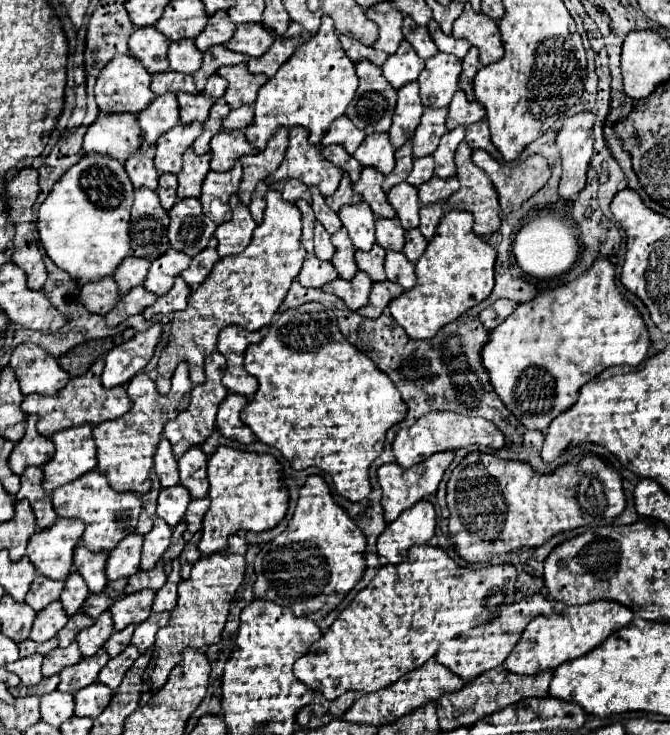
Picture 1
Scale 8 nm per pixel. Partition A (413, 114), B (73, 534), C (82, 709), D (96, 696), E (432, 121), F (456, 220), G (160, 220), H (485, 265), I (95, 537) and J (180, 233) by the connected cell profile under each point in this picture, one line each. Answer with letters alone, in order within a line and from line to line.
A
B
C D
E
F H
G
I
J

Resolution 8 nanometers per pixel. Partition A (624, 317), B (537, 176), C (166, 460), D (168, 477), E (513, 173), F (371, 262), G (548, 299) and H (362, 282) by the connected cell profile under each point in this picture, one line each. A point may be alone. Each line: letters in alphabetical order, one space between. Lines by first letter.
A G
B E
C D
F
H

